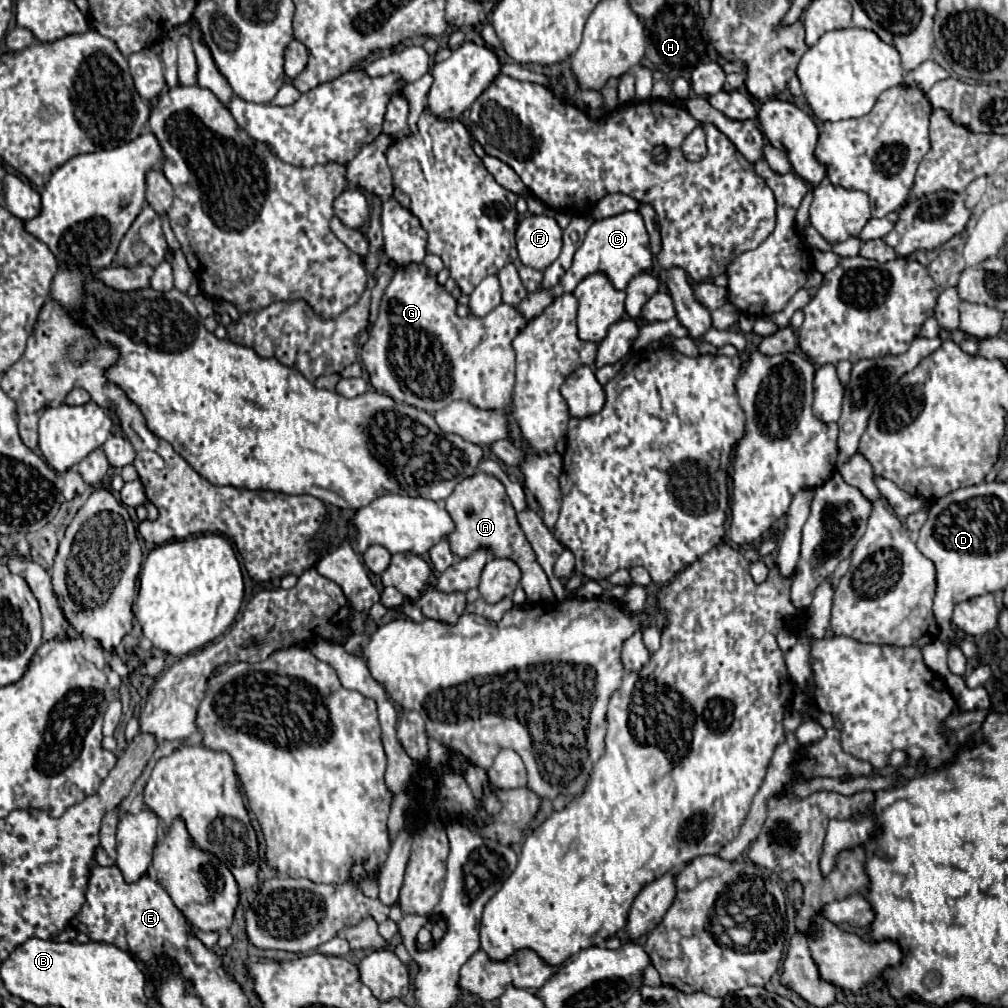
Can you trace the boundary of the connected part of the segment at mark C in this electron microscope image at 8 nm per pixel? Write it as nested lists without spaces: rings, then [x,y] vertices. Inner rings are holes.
[[[632,210],[632,212],[622,212],[622,214],[616,214],[612,218],[604,218],[604,220],[596,220],[590,230],[586,232],[586,238],[584,242],[580,244],[580,248],[576,250],[574,254],[574,262],[572,262],[572,268],[562,276],[560,284],[556,284],[554,288],[550,290],[542,290],[542,292],[534,292],[534,294],[528,294],[526,300],[522,300],[516,310],[522,314],[522,318],[526,320],[532,320],[536,318],[556,296],[564,294],[564,292],[572,292],[576,288],[576,284],[586,278],[588,274],[594,274],[594,272],[604,272],[606,276],[610,276],[612,284],[616,290],[624,290],[626,284],[640,272],[648,270],[652,266],[652,252],[650,252],[650,244],[648,244],[648,232],[646,232],[646,226],[644,226],[644,220],[642,216]]]

